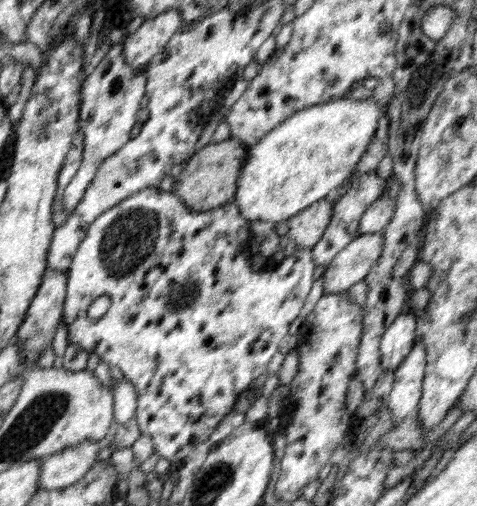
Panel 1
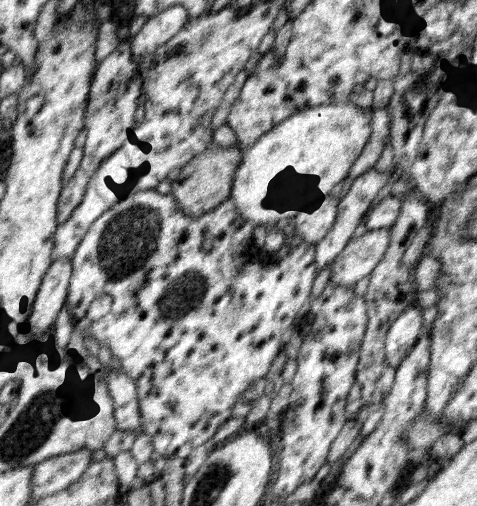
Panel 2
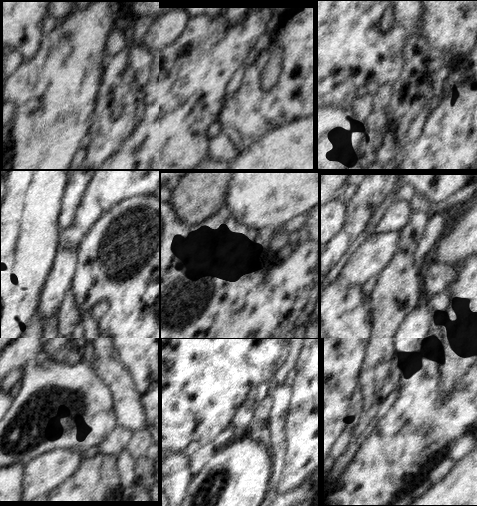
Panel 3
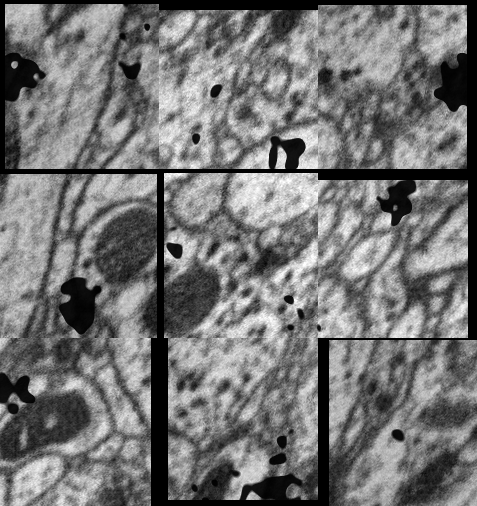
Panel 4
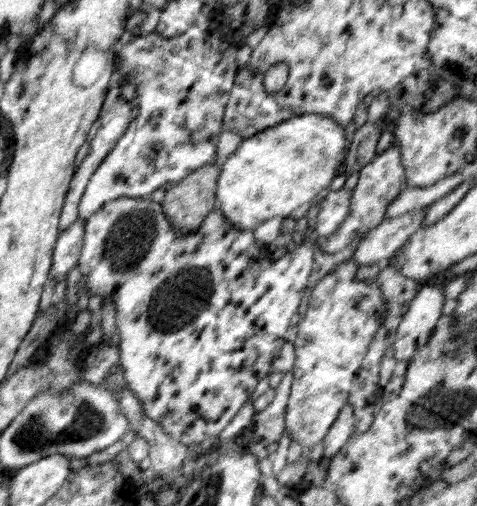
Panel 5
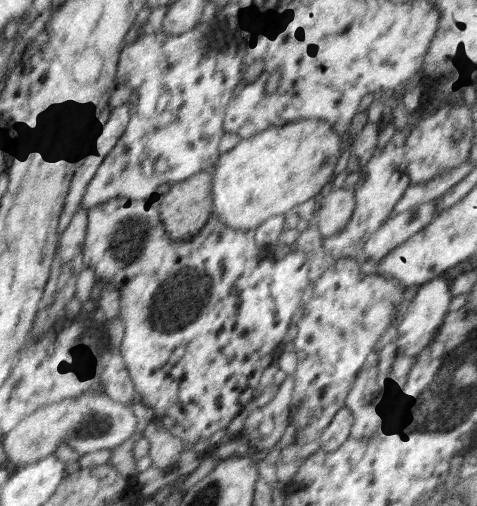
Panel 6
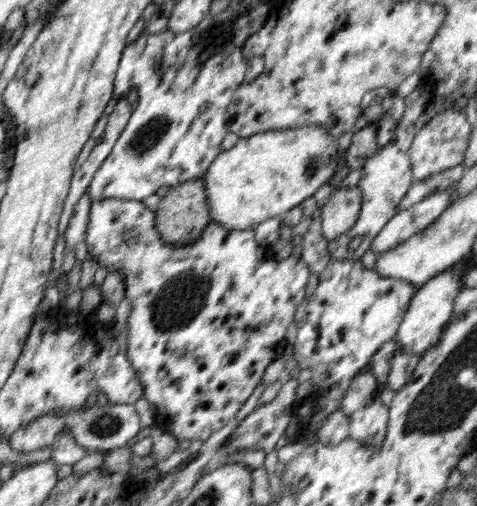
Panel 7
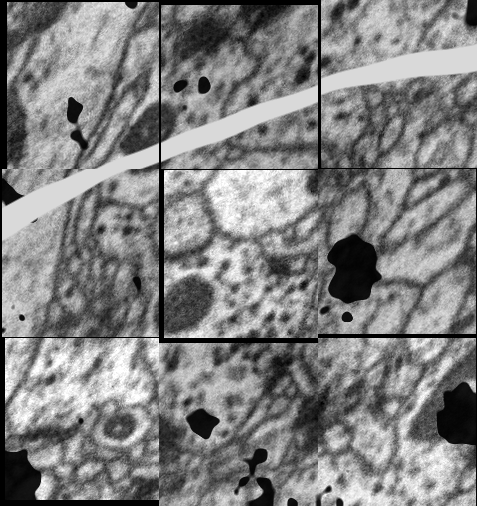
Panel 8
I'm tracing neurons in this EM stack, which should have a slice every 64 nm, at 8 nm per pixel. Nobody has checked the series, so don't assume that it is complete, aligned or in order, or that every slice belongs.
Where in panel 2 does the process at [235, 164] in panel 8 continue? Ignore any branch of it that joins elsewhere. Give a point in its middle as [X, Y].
[298, 162]

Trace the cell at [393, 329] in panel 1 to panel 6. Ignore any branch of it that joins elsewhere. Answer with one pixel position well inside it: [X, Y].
[421, 324]

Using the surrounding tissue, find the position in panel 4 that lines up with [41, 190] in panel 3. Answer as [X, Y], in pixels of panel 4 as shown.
[37, 193]

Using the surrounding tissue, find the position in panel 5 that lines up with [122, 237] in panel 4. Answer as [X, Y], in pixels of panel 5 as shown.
[125, 232]

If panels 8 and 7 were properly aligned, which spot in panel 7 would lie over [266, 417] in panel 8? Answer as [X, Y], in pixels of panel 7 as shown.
[263, 401]

